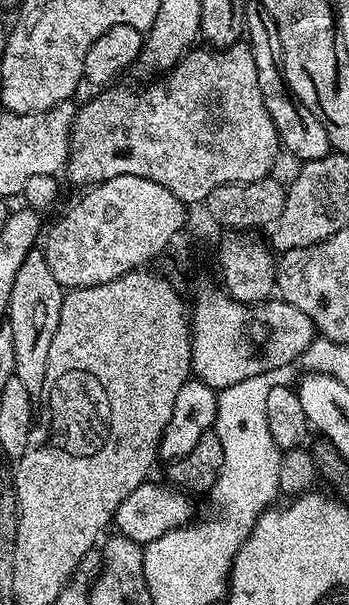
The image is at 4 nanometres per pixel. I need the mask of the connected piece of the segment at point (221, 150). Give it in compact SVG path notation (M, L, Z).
M247 43L231 44L223 50L213 50L211 47L193 47L184 55L177 64L167 73L165 80L156 80L136 100L136 92L132 88L116 88L108 86L97 94L93 100L82 103L76 109L76 116L72 119L72 139L69 140L69 152L66 165L68 180L72 184L84 184L83 186L95 186L103 180L109 180L115 176L141 176L150 178L166 190L175 194L185 206L192 206L199 202L207 201L210 190L214 190L223 184L245 184L255 180L263 180L269 175L268 172L276 164L276 155L281 155L282 145L280 134L276 129L262 96L262 90L258 88L258 66L255 65L254 54Z

